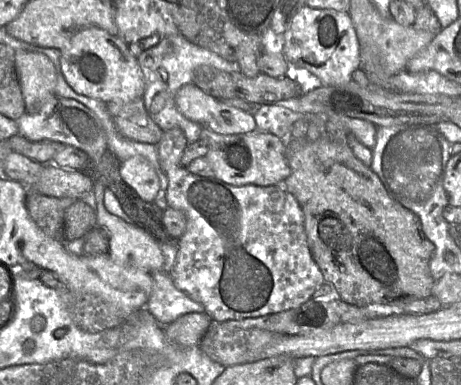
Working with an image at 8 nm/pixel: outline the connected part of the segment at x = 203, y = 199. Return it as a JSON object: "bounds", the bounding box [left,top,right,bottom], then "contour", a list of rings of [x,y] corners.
{"bounds":[157,128,325,321],"contour":[[[180,128],[163,133],[157,153],[161,169],[168,178],[168,208],[182,211],[187,219],[184,234],[176,240],[177,257],[170,272],[175,286],[204,306],[212,321],[238,320],[297,308],[312,299],[325,280],[314,260],[305,232],[304,214],[297,199],[282,184],[235,186],[214,177],[191,173],[181,163],[188,145]]]}

